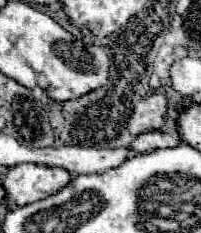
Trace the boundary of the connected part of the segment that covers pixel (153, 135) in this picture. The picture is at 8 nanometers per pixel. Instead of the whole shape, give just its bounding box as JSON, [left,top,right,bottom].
[131,131,181,153]

